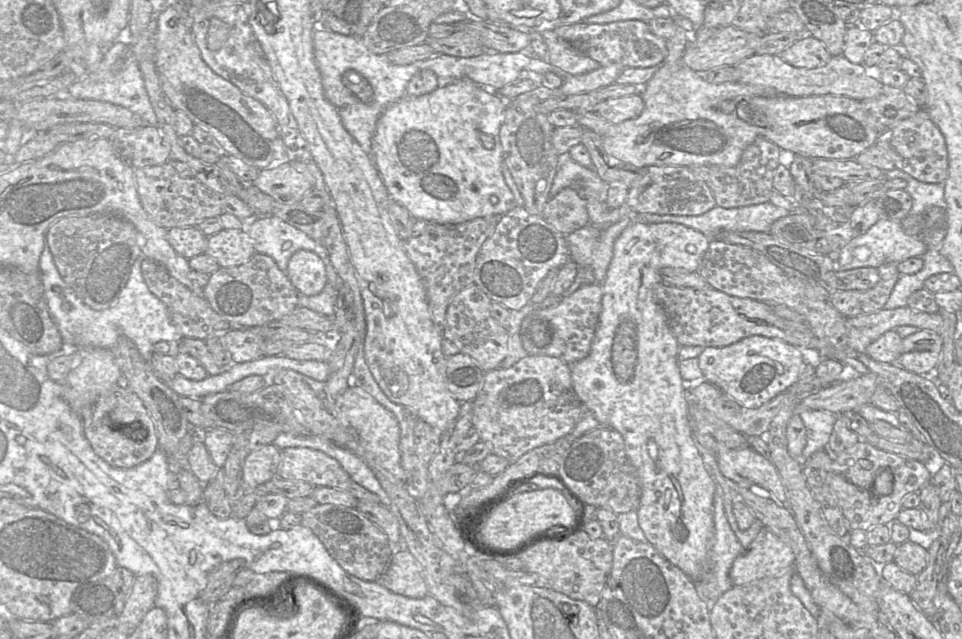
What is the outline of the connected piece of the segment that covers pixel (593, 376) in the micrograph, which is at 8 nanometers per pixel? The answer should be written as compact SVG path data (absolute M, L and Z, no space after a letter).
M632 221L614 242L613 257L609 264L605 280L602 283L602 309L590 352L583 360L570 365L572 384L584 408L593 413L599 421L600 426L612 428L618 431L623 437L627 457L636 469L639 478L641 495L637 515L639 526L646 539L664 558L680 568L694 582L702 577L707 567L707 559L714 536L713 502L717 486L715 480L708 473L701 455L699 454L697 441L694 438L689 424L687 390L685 389L685 383L680 374L678 366L679 360L677 359L677 354L681 346L669 327L665 311L655 299L654 290L659 284L663 283L660 274L663 268L671 267L675 269L685 269L689 272L698 272L704 255L709 248L709 244L710 240L701 232L681 224L646 224Z

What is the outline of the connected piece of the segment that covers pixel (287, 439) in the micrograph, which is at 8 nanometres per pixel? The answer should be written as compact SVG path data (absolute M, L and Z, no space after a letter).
M279 433L274 439L273 445L280 450L288 447L306 447L324 452L337 460L355 483L377 495L381 505L385 507L390 506L389 497L372 470L360 457L347 448L336 446L316 435L295 435L289 433Z

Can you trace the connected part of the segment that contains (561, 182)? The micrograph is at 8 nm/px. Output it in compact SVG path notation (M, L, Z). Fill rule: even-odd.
M569 152L560 154L558 167L549 192L549 199L562 189L570 187L586 201L589 223L597 227L608 228L625 214L632 213L626 204L619 208L610 208L607 203L609 184L602 180L594 168L578 164Z

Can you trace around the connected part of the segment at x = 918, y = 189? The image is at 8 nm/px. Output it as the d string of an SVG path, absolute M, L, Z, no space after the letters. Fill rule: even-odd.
M894 168L884 173L884 180L904 179L907 182L905 191L912 197L912 208L909 215L919 215L931 207L946 208L943 184L920 182L909 174Z

